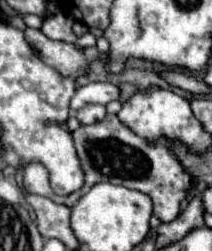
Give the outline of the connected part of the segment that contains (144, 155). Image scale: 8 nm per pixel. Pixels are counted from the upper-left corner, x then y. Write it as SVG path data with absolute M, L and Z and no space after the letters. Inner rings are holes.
M106 114L106 118L96 124L80 126L76 132L72 132L72 138L84 166L86 184L70 196L56 196L50 188L46 168L40 164L30 164L24 168L24 190L28 194L40 194L50 200L56 200L58 204L74 206L78 198L82 198L94 184L110 182L148 194L154 202L154 216L158 216L162 222L172 222L180 214L180 202L194 186L194 176L188 174L180 164L180 160L170 152L168 138L158 138L156 142L148 142L146 138L140 138L128 126L124 126L116 114Z

